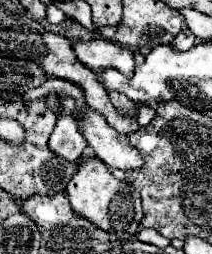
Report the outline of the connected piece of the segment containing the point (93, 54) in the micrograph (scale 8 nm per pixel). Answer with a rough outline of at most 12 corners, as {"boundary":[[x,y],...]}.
{"boundary":[[107,39],[73,41],[91,71],[133,75],[133,53]]}

